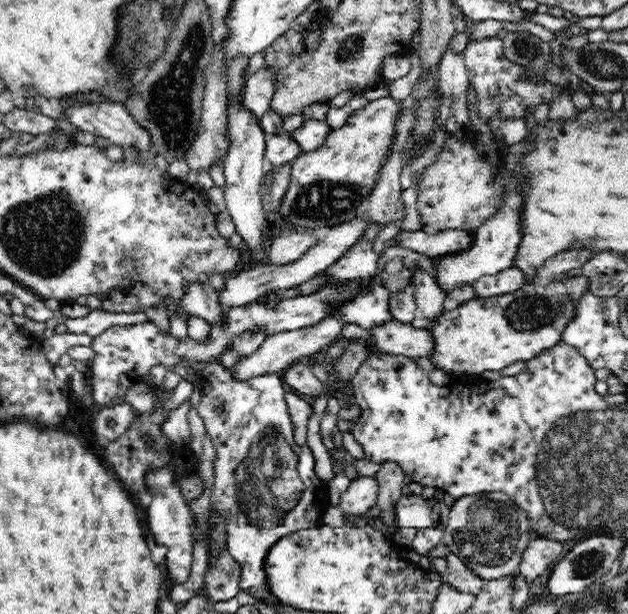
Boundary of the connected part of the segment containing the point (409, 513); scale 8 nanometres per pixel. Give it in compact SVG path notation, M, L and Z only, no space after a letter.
M408 494L401 496L395 503L396 527L430 528L432 506L436 503L435 498L425 500L420 495Z

